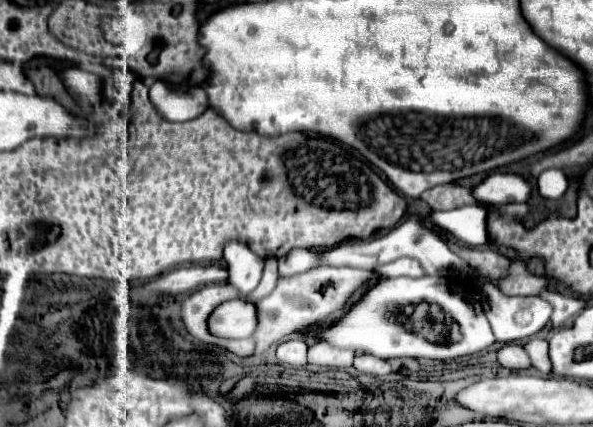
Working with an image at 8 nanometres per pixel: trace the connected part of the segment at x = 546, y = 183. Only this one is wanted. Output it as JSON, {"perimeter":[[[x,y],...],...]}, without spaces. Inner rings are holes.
{"perimeter":[[[546,169],[538,177],[538,193],[546,199],[562,199],[568,187],[568,179],[560,169]]]}

